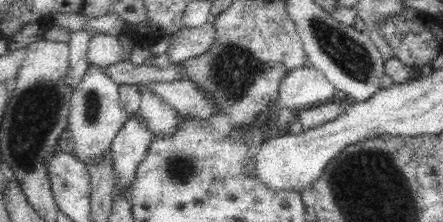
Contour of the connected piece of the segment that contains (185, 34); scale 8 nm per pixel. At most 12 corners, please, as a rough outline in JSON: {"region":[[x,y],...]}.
{"region":[[213,22],[181,28],[168,50],[171,64],[202,56],[217,40]]}

